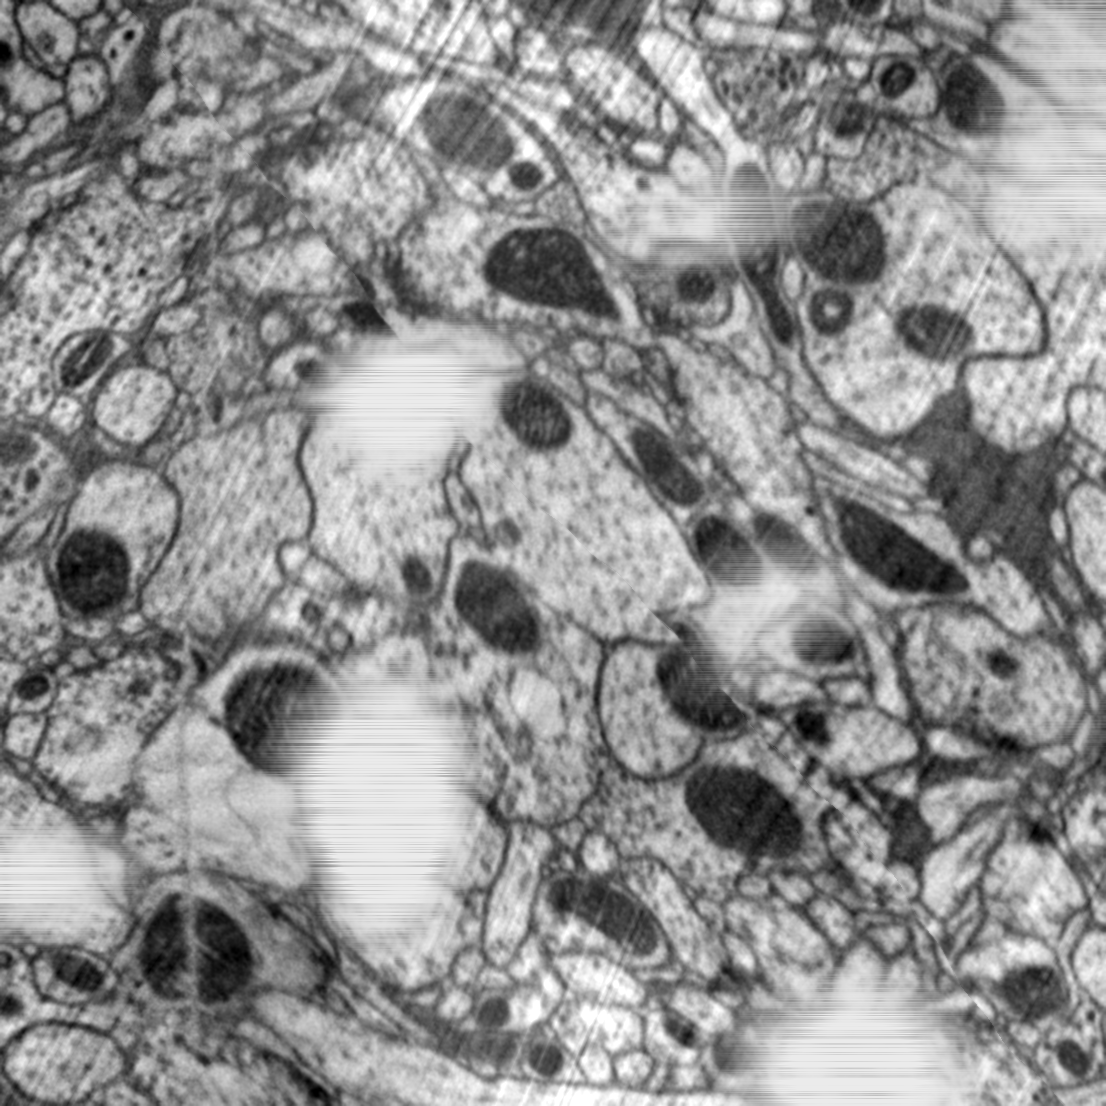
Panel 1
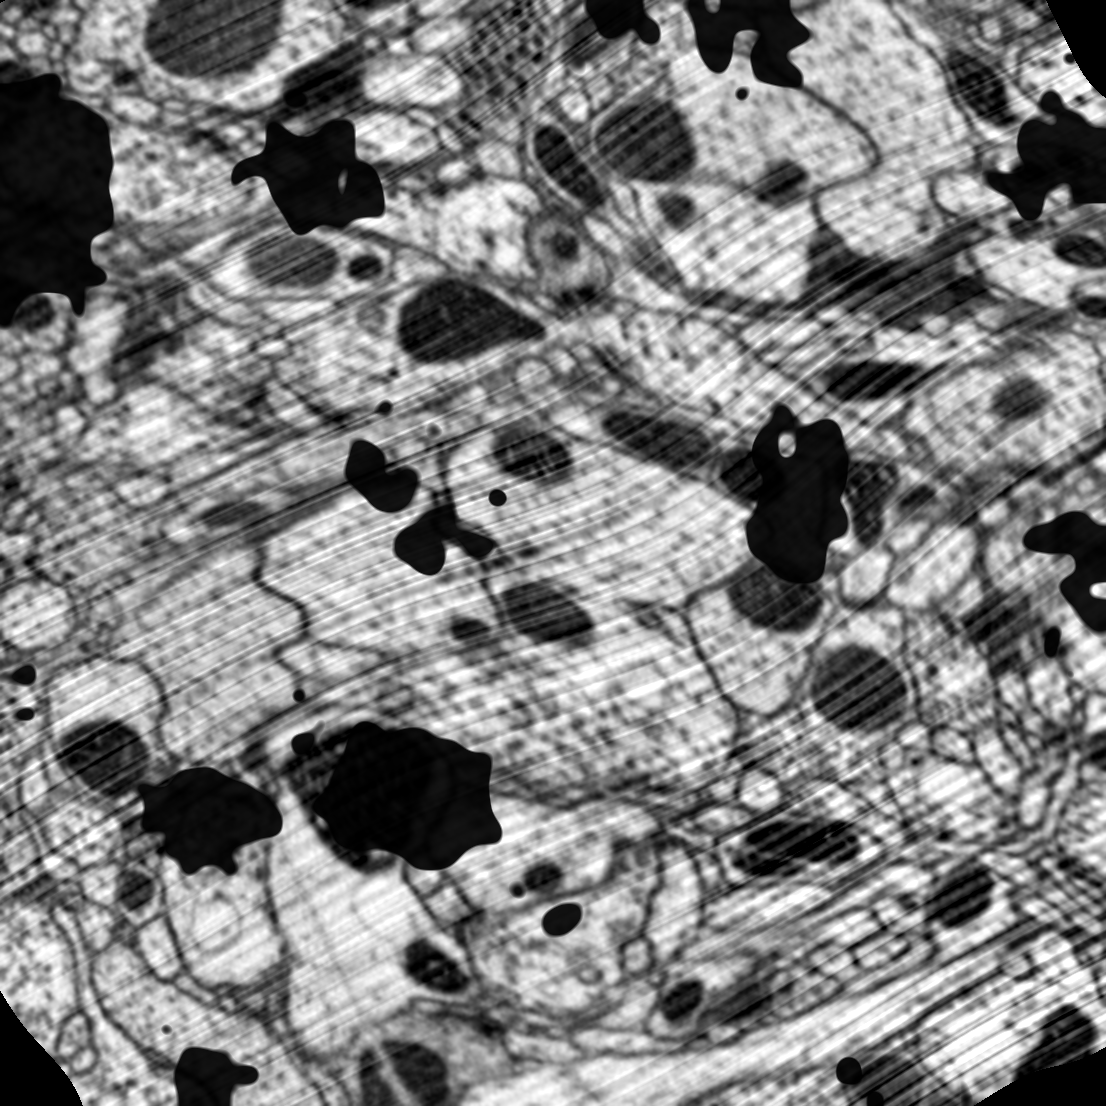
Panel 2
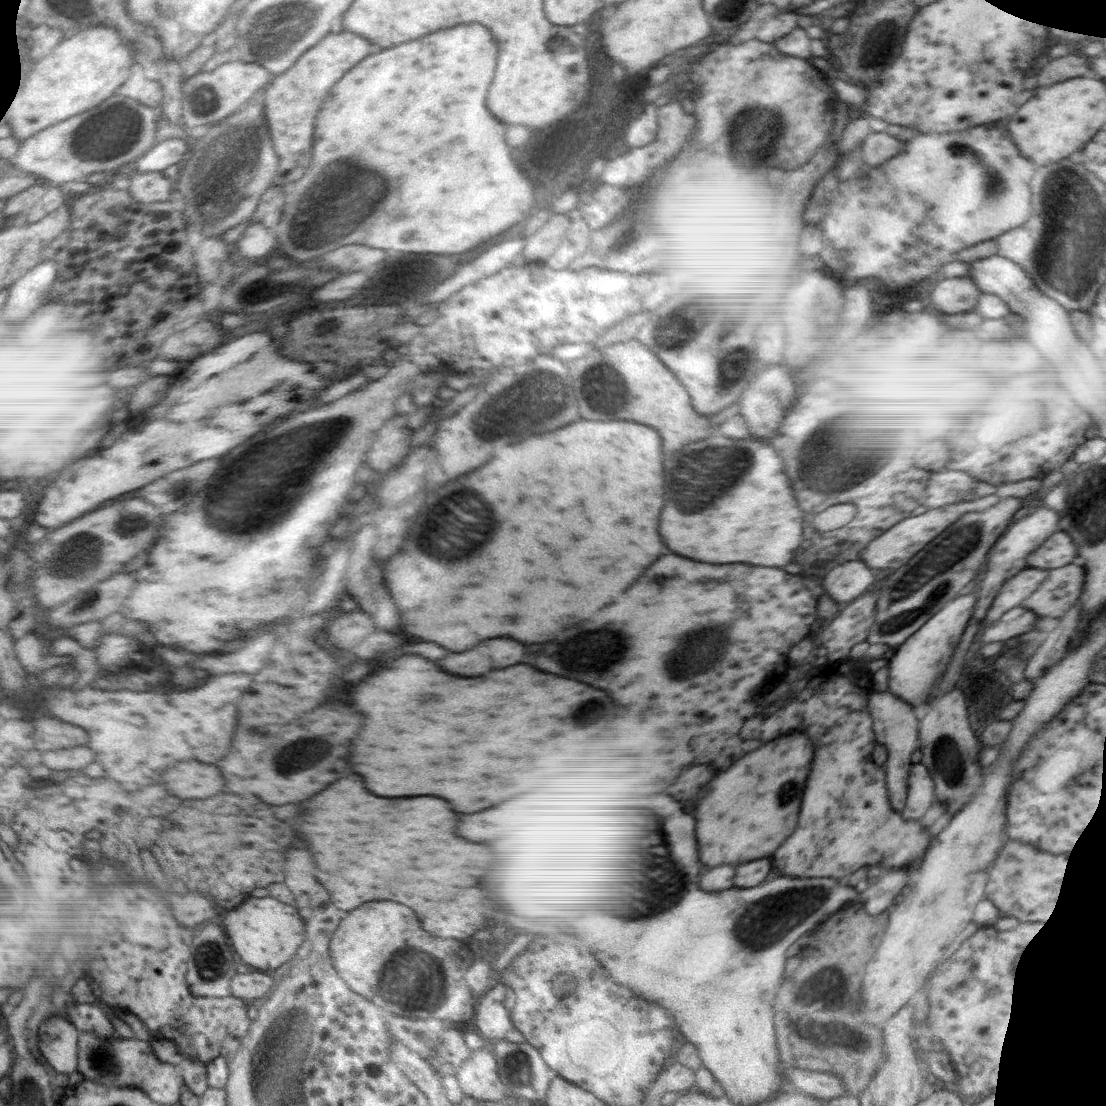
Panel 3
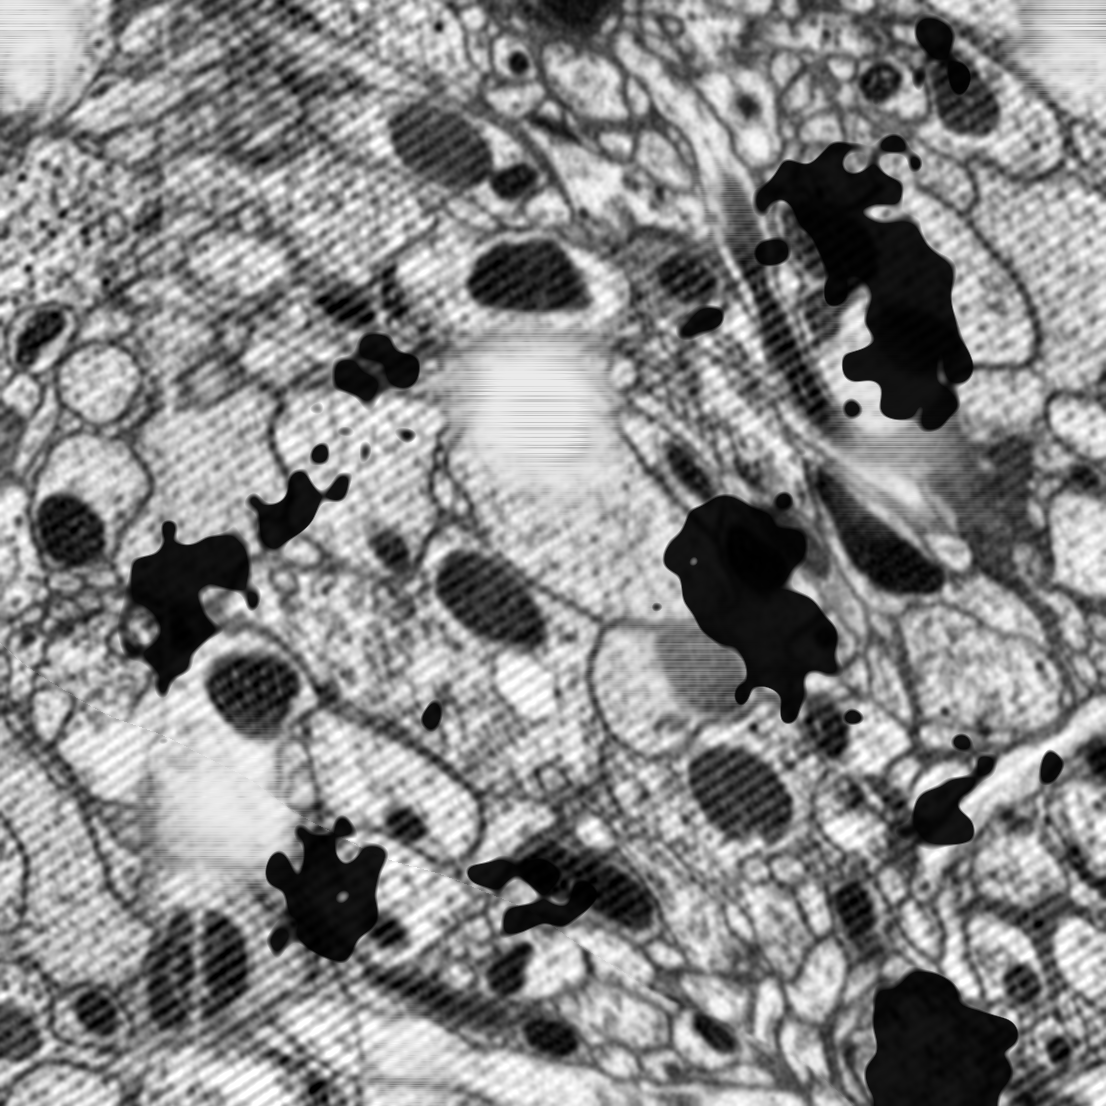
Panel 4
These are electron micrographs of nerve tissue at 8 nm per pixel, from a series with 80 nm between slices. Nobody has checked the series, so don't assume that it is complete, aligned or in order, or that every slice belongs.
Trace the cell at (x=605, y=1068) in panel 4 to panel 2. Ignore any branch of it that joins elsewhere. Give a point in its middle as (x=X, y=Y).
(x=837, y=960)

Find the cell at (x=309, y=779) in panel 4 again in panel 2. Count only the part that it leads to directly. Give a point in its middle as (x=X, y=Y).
(x=448, y=903)

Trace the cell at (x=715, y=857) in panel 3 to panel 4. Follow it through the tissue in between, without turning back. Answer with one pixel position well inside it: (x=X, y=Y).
(x=362, y=775)

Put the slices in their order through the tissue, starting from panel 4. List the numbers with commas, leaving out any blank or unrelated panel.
4, 1, 2, 3

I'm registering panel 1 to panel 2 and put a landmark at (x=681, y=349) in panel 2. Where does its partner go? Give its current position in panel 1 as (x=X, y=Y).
(x=748, y=414)

